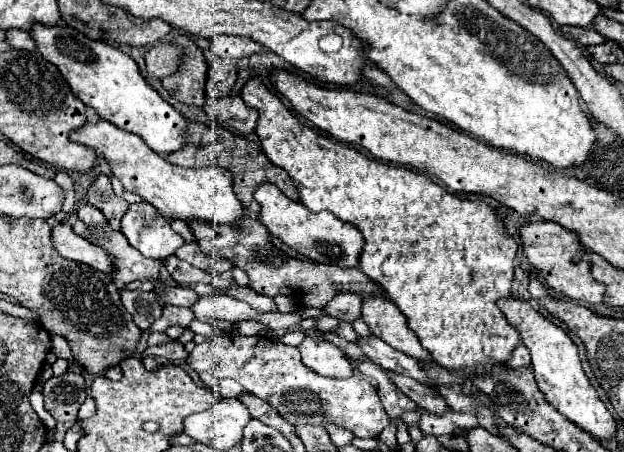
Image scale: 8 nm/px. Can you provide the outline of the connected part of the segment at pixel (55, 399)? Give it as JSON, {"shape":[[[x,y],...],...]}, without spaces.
{"shape":[[[67,371],[61,377],[51,377],[43,383],[45,409],[55,421],[75,423],[77,409],[85,401],[85,379],[79,373]]]}

